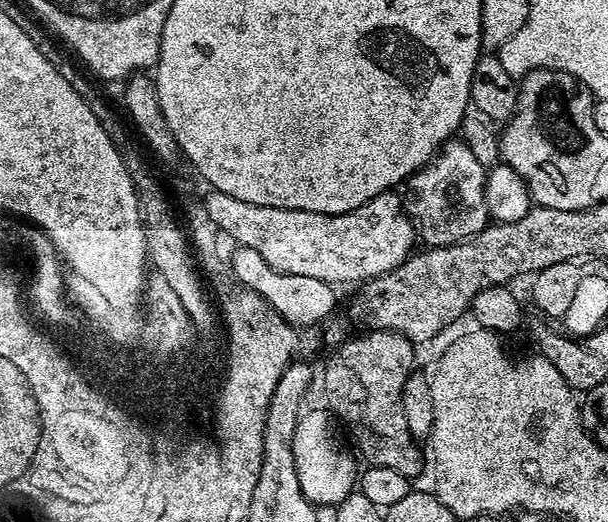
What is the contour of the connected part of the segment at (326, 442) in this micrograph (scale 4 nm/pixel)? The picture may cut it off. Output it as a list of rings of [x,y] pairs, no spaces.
[[[325,408],[303,412],[295,429],[292,448],[298,469],[300,491],[315,506],[339,506],[341,501],[353,494],[358,481],[356,463],[348,452],[340,427],[342,428],[339,418]]]

